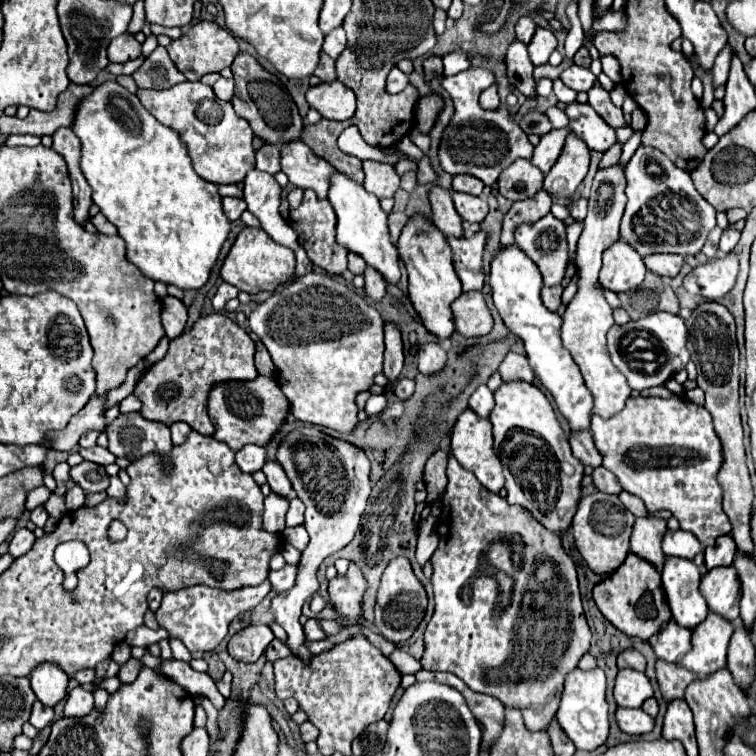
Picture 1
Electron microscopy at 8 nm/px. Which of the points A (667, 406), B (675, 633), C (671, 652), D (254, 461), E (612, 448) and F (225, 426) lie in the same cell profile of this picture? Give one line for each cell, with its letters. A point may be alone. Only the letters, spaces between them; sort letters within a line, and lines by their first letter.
A E
B C
D
F

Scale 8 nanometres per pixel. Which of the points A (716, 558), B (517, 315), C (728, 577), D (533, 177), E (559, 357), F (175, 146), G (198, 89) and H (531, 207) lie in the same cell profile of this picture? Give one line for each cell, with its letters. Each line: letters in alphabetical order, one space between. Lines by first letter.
A
B E
C
D
F
G
H

